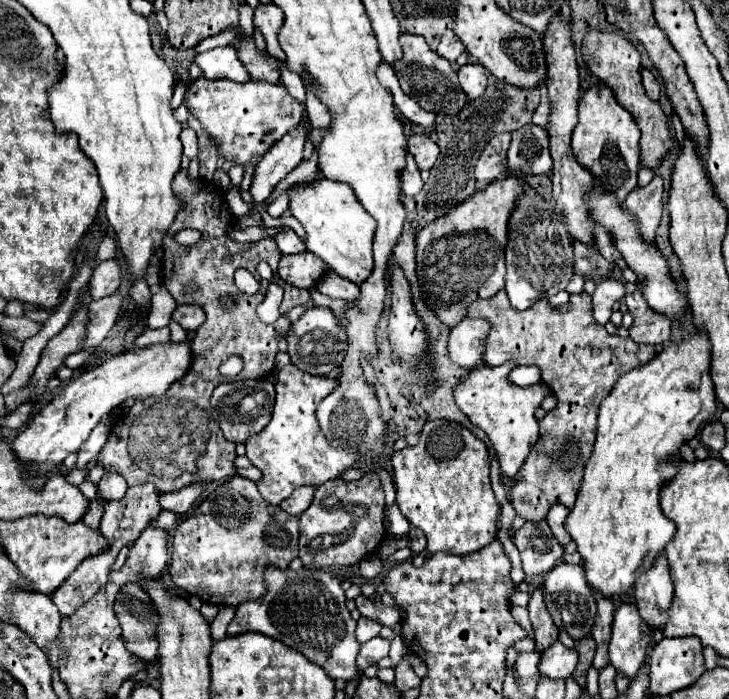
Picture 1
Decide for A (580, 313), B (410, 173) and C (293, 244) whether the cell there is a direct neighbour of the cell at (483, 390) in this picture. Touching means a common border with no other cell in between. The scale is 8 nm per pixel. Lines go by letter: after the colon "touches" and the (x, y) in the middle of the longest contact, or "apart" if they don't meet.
A: touches (529, 451)
B: apart
C: apart

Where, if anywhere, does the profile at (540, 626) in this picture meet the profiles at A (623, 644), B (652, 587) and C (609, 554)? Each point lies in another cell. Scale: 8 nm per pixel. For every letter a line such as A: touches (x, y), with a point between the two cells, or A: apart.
A: apart
B: apart
C: apart

